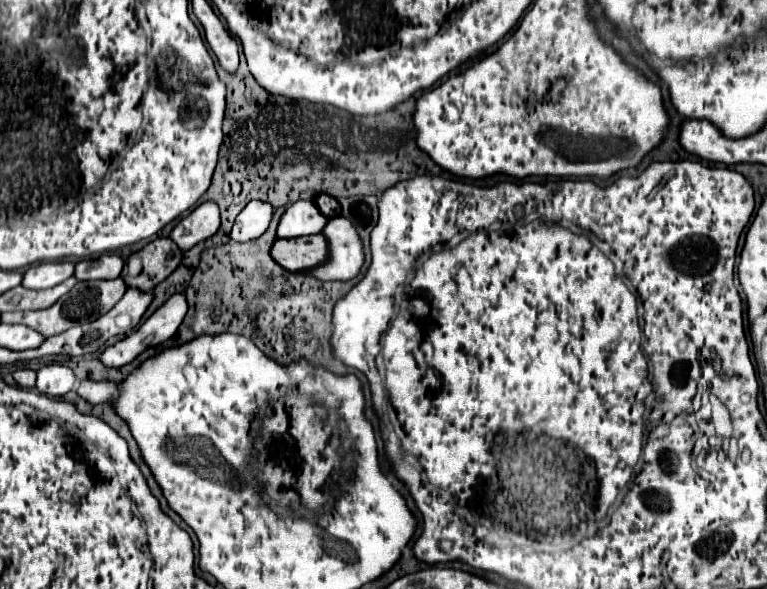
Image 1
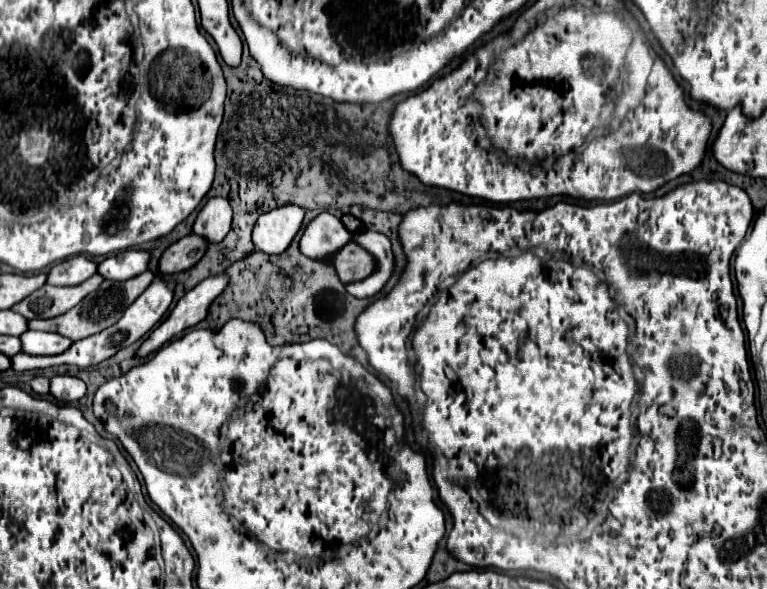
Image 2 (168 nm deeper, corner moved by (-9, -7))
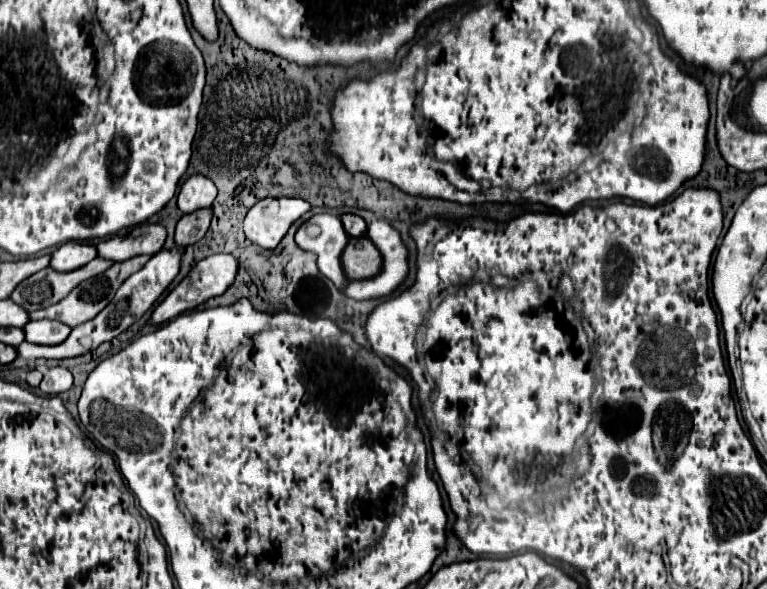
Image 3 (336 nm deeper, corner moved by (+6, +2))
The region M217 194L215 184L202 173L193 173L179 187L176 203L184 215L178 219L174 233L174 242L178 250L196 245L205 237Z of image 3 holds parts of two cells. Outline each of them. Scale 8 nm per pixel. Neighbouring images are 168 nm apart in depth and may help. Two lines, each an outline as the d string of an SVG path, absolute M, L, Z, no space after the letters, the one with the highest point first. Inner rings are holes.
M193 173L179 187L176 203L182 214L192 214L202 209L212 209L217 194L217 187L210 178L202 173Z
M202 209L192 214L183 215L177 222L174 233L174 242L177 249L186 248L189 245L196 245L205 237L212 219L212 209Z

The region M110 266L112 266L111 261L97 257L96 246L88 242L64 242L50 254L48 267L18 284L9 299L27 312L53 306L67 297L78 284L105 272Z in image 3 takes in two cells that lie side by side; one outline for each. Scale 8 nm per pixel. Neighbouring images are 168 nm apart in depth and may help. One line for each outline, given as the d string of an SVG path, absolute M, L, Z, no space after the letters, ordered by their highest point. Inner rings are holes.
M64 242L50 254L48 267L58 272L77 270L97 257L96 246L88 242Z
M95 257L70 272L57 273L53 267L46 267L18 284L9 299L27 312L53 306L67 297L78 284L105 272L110 266L111 261Z

